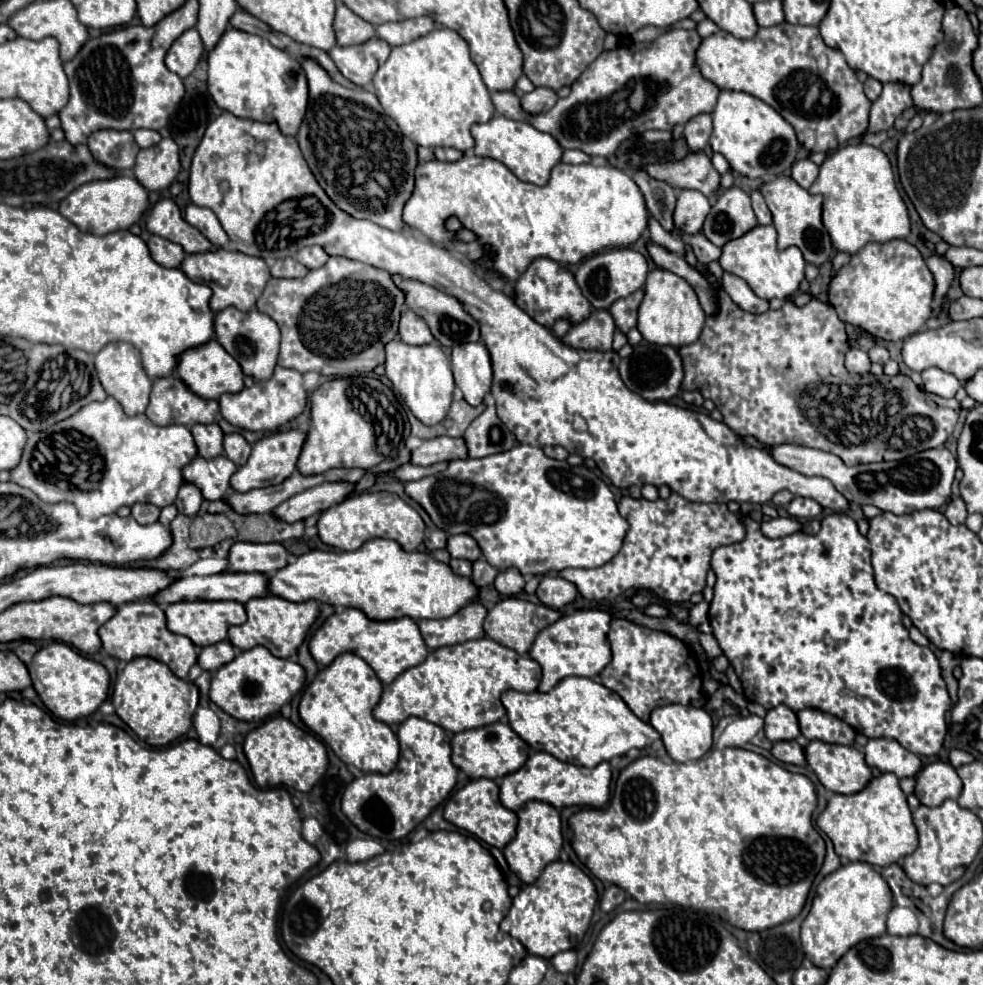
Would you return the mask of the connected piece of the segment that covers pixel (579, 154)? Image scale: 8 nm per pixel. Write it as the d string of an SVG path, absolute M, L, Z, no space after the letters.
M571 149L571 151L565 151L563 153L563 157L561 157L561 161L563 163L589 163L591 161L591 157L589 155L585 155L583 151L577 151L577 149Z

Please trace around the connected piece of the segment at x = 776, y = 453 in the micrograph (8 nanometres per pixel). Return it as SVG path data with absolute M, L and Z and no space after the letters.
M751 435L741 437L741 439L743 439L743 443L747 443L751 447L769 449L773 459L785 467L791 467L803 475L819 475L819 477L829 479L833 483L833 487L849 503L855 503L855 505L875 505L881 511L903 515L903 513L921 511L921 509L937 509L951 499L951 485L953 485L953 475L957 469L957 459L945 447L927 449L927 451L919 453L919 459L917 459L917 465L913 467L913 471L909 471L909 467L905 467L903 471L897 471L897 463L869 463L869 465L847 467L837 455L821 451L821 449L811 449L811 447L795 445L795 443L765 445Z

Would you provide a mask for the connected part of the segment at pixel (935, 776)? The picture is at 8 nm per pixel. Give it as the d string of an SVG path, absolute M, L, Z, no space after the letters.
M935 761L919 771L915 797L927 807L937 807L947 799L957 799L961 789L963 785L955 767L951 763Z

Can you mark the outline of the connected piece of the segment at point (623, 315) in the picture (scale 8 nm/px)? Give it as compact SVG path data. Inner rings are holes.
M643 289L635 291L635 295L629 295L627 299L617 299L611 307L609 313L615 321L615 329L619 329L621 333L629 333L629 329L633 329L637 325L637 309L639 303L643 299Z

